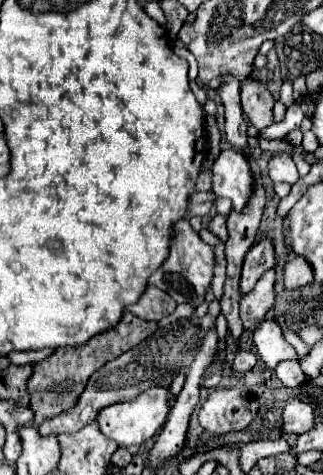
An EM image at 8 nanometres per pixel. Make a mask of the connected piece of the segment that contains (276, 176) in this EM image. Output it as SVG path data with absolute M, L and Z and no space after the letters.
M274 153L268 161L268 173L272 181L288 181L290 185L298 181L298 171L290 153Z

